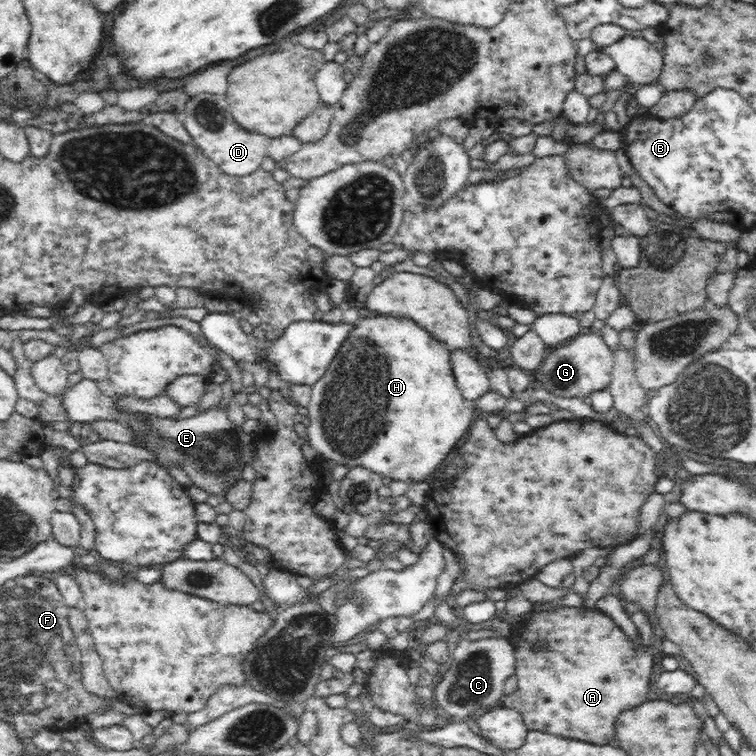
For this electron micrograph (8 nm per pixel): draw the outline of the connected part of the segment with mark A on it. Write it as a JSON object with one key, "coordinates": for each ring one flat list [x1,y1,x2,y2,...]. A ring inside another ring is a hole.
{"coordinates":[[581,607,560,608,554,612,536,611,533,619,517,629,516,637,518,690,505,696,500,705,517,710,528,730,544,731,595,745,611,744,611,728,616,715,652,699,648,685,650,672,654,668,652,653,643,648,635,650,635,645,626,641,621,628,600,611],[536,638,548,638,553,647,552,653,532,653,530,642]]}

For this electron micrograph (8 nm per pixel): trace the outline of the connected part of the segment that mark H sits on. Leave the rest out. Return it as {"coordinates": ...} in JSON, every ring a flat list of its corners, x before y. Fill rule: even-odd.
{"coordinates":[[363,314,362,318,357,322,358,328,344,342,344,346,340,348,340,352,336,354,336,358,332,360,330,368,326,370,324,376,317,380,311,386,310,404,308,404,310,425,307,427,307,440,314,450,316,450,321,460,330,460,340,466,349,468,364,467,373,474,380,475,387,482,400,482,409,486,410,493,420,494,426,492,426,487,436,480,436,476,444,470,446,462,450,460,450,456,458,451,456,448,467,438,470,428,475,420,472,420,472,404,465,399,456,386,455,379,452,374,452,365,449,356,452,352,445,344,434,340,427,332,421,330,409,320,400,318,382,319,372,315]]}

